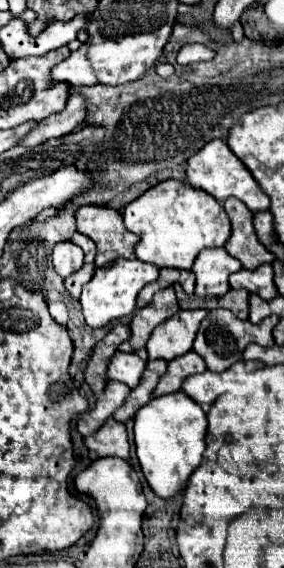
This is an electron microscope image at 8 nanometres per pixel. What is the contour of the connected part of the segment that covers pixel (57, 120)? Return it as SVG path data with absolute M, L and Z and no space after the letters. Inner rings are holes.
M75 93L69 97L67 107L63 111L59 111L57 115L49 115L49 119L43 119L39 127L31 131L21 145L35 147L51 137L67 135L81 125L81 119L85 119L85 97L81 93Z

